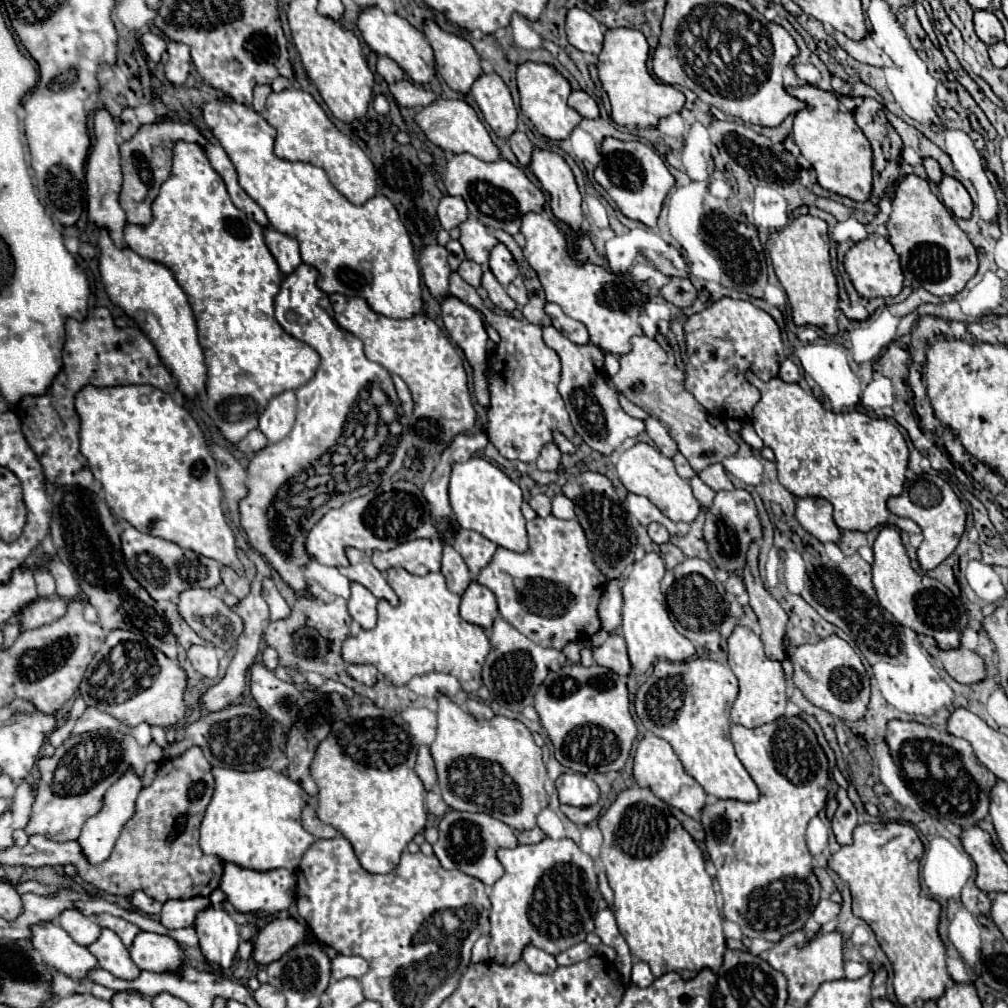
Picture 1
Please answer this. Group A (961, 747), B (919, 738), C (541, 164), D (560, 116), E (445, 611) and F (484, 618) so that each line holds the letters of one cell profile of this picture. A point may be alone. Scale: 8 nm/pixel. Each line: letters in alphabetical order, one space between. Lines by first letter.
A B
C
D
E
F

